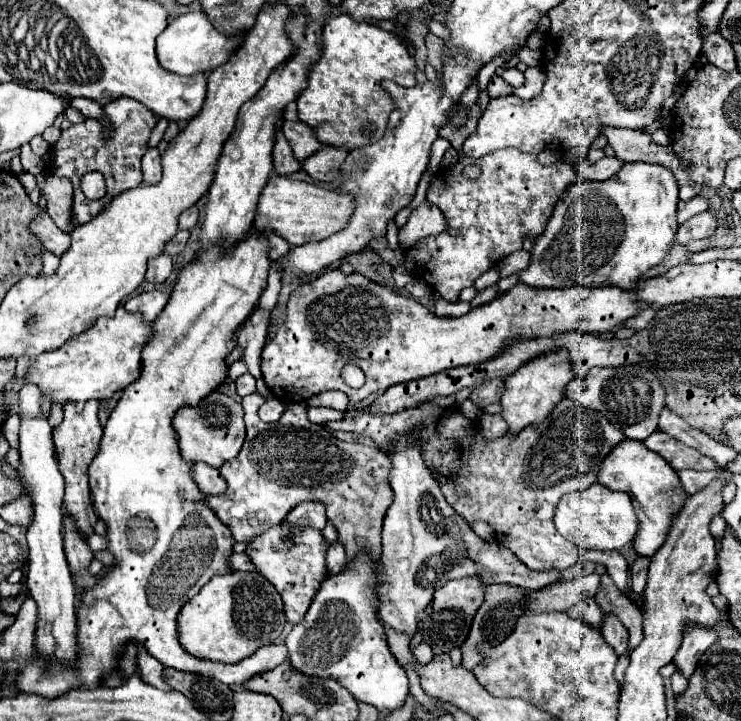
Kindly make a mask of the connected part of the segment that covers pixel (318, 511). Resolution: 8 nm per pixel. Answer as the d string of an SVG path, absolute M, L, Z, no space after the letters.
M303 502L301 506L293 508L293 512L289 512L285 522L289 526L289 532L295 530L295 528L303 528L303 526L311 526L311 528L323 530L325 524L327 524L327 516L325 516L325 508L321 504Z

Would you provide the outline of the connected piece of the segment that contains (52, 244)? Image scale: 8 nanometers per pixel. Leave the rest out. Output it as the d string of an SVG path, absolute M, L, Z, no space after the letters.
M41 214L41 218L37 218L37 222L31 224L31 230L37 234L37 238L43 242L43 246L49 252L53 252L55 256L65 254L71 246L71 236L65 234L63 230L59 230L47 214Z

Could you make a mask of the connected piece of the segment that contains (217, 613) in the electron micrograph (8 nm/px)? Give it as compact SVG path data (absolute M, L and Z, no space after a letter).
M231 572L211 578L177 616L181 646L195 658L223 664L239 662L257 648L271 644L283 632L283 626L285 614L281 596L259 572Z

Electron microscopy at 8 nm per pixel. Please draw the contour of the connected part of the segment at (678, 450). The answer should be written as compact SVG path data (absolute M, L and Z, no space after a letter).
M653 432L645 442L643 442L649 450L659 452L661 456L665 456L665 460L675 468L675 470L715 470L717 462L705 454L701 454L695 448L685 446L683 442L671 438L665 432Z

